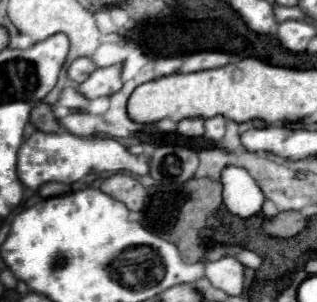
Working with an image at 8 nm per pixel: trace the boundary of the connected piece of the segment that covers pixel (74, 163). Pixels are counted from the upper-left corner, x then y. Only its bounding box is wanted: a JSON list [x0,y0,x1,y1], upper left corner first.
[18,131,150,191]

